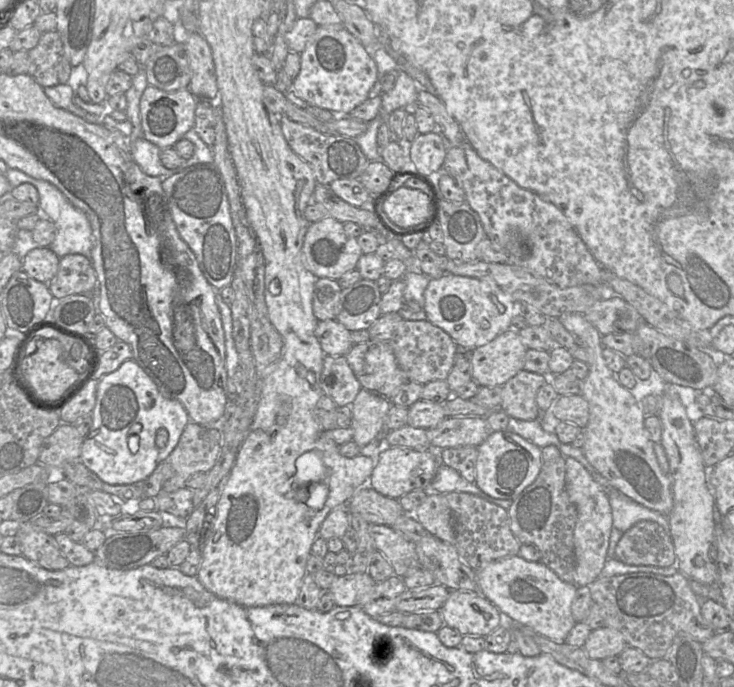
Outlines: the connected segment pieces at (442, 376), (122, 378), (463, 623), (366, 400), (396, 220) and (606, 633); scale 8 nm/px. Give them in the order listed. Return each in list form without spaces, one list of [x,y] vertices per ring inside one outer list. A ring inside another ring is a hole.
[[[402,320],[396,330],[396,334],[388,341],[397,363],[405,373],[408,381],[426,384],[431,381],[446,380],[454,365],[458,346],[451,336],[443,329],[432,324],[429,320]]]
[[[134,359],[125,361],[117,370],[100,378],[92,419],[90,432],[81,447],[80,460],[109,485],[137,484],[147,479],[172,453],[190,422],[184,406],[163,397]],[[160,428],[168,431],[168,443],[163,449],[155,445],[156,432]]]
[[[450,591],[439,611],[445,625],[462,636],[486,637],[502,625],[503,614],[479,592]]]
[[[362,388],[350,405],[353,442],[362,450],[385,431],[384,424],[391,402],[375,392]]]
[[[395,187],[381,200],[379,213],[395,229],[418,224],[429,214],[429,199],[418,189]]]
[[[602,627],[591,631],[582,648],[590,658],[603,660],[610,656],[619,656],[627,646],[619,631]]]

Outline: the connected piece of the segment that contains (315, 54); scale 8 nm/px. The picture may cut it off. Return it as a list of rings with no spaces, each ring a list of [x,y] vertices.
[[[343,25],[318,26],[300,54],[301,67],[291,90],[308,105],[348,115],[369,98],[377,81],[377,66],[365,46]]]

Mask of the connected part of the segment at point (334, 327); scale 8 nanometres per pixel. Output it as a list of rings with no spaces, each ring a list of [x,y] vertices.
[[[336,319],[320,320],[315,335],[325,355],[345,356],[354,345],[350,332]]]

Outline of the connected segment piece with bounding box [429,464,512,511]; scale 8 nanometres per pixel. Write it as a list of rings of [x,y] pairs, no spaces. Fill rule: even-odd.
[[[441,464],[438,468],[430,484],[429,491],[440,494],[448,494],[451,492],[470,493],[492,504],[498,505],[507,511],[512,504],[512,500],[497,499],[487,495],[478,488],[476,483],[468,482],[456,470],[444,464]]]

